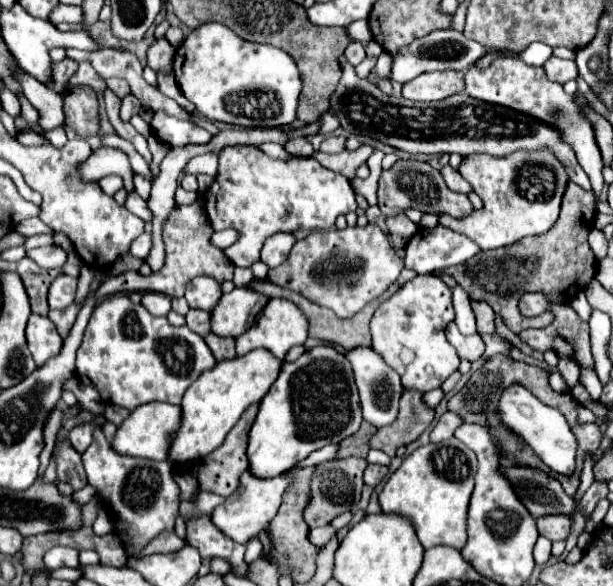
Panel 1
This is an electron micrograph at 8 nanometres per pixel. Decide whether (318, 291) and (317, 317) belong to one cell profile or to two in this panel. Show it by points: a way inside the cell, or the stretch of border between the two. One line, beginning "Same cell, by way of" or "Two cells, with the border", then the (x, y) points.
Two cells, with the border (279, 286), (292, 289), (310, 300), (310, 302), (333, 310), (333, 313), (339, 315), (340, 318), (351, 318), (357, 313)

